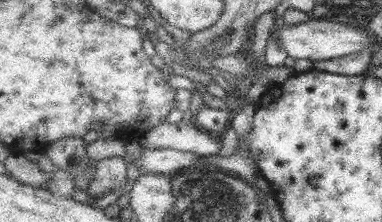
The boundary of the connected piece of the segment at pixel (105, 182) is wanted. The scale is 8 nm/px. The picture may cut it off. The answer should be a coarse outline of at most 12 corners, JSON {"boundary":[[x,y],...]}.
{"boundary":[[113,156],[97,161],[86,193],[99,197],[128,183],[128,164]]}

